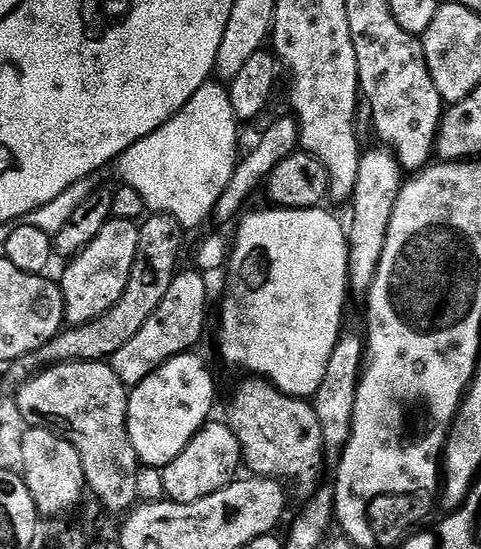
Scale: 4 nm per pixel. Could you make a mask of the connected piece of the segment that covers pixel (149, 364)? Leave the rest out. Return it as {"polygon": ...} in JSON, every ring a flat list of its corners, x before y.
{"polygon":[[180,271,174,276,172,287,168,287,168,295,164,295,160,307,152,311,152,316,146,320,144,327,140,327,140,332,110,357,108,363,112,371,120,375,120,383,127,387,138,385,174,356,198,349,198,340,206,329,207,278,201,272,193,272]]}

